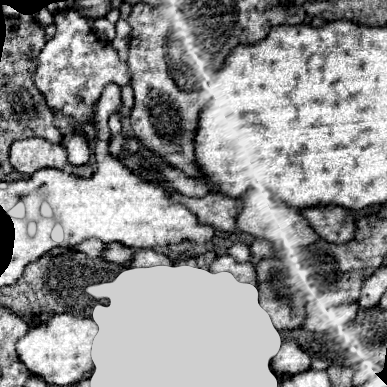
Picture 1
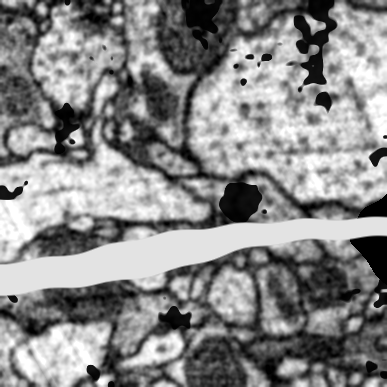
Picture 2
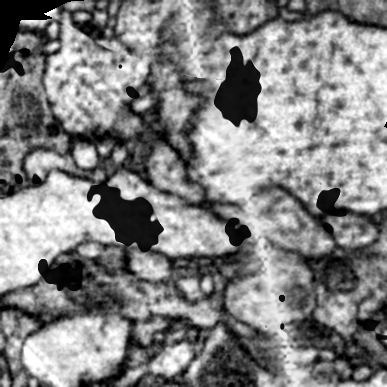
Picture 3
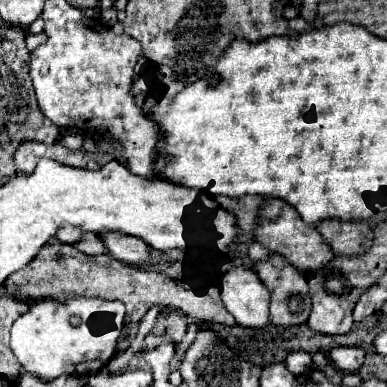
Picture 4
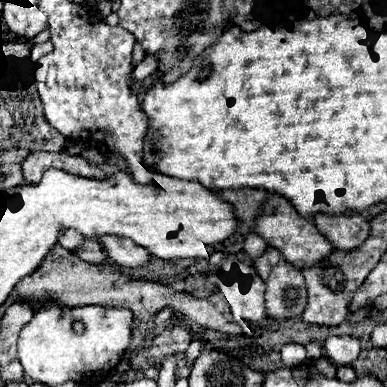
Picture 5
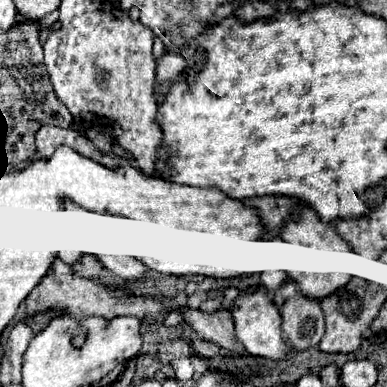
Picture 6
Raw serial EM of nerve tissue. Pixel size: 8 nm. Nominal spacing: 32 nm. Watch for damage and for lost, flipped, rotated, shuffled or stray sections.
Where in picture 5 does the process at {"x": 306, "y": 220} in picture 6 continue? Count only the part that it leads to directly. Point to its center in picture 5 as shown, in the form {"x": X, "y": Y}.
{"x": 296, "y": 237}

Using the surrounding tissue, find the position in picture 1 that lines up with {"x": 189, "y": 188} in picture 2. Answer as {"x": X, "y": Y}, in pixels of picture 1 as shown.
{"x": 194, "y": 208}

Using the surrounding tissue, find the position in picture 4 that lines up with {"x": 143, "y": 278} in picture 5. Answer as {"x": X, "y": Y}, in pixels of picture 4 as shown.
{"x": 137, "y": 270}

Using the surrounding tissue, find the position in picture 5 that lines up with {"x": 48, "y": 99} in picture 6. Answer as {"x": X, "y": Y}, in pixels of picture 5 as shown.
{"x": 38, "y": 125}

